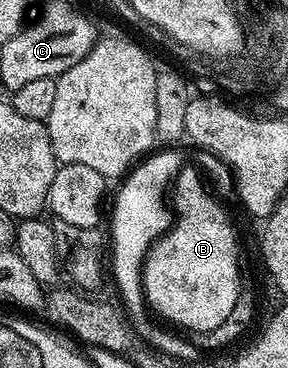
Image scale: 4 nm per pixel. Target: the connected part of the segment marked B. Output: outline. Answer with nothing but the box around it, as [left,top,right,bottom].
[143,166,243,334]

